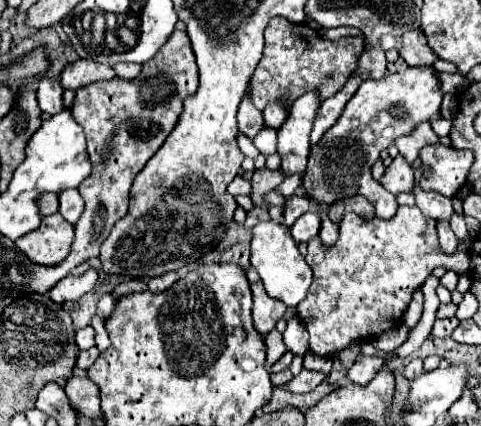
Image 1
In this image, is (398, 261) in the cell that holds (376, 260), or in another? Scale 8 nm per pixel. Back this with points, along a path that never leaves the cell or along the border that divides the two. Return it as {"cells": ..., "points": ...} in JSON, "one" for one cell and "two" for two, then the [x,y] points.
{"cells":"one","points":[[387,261]]}

